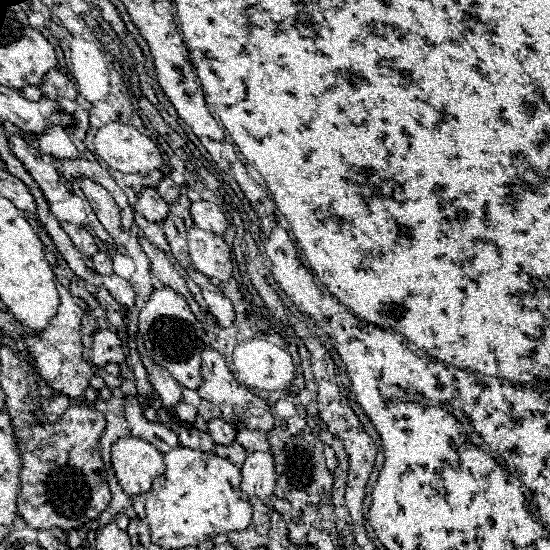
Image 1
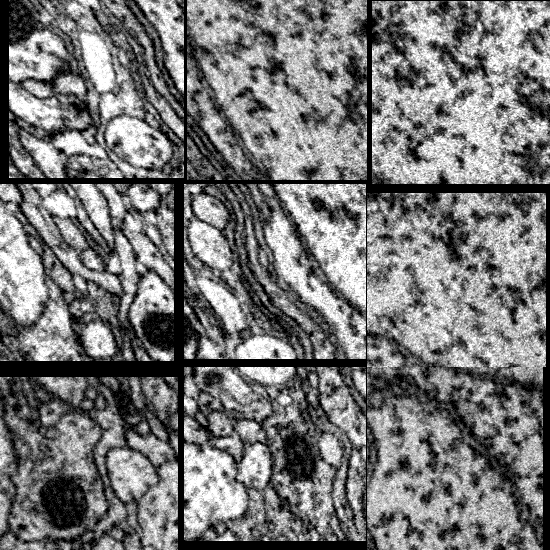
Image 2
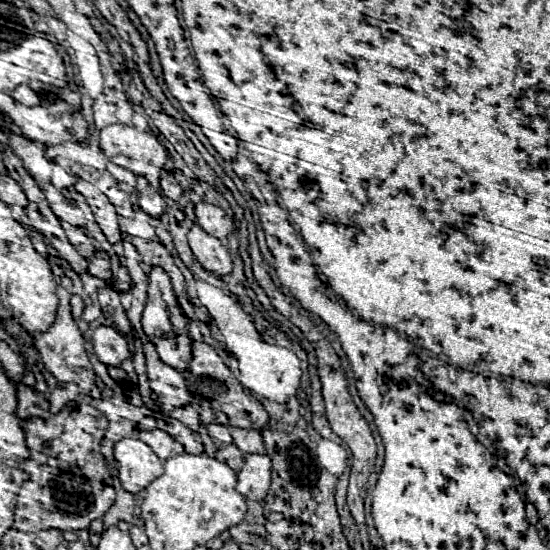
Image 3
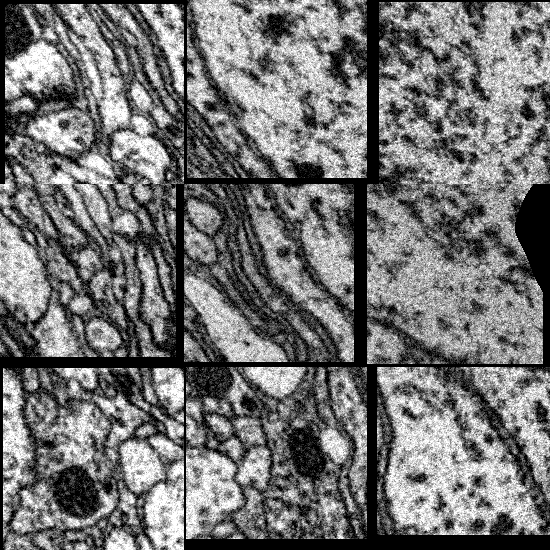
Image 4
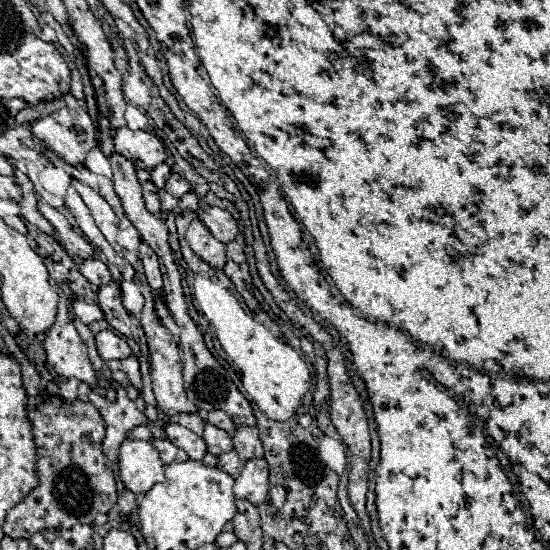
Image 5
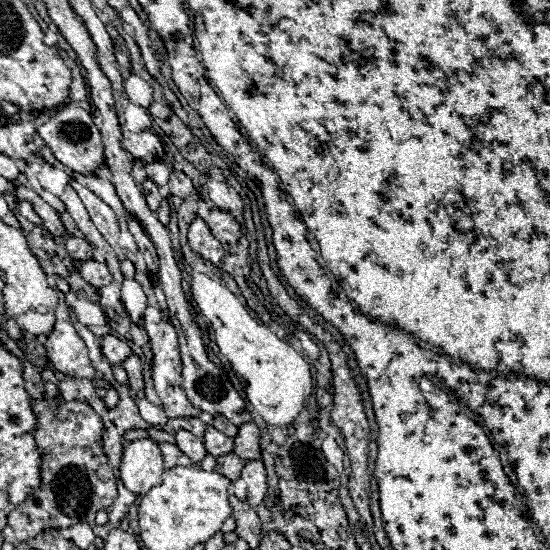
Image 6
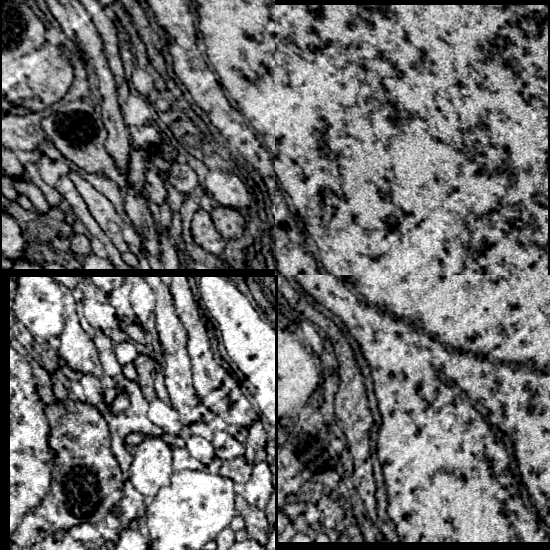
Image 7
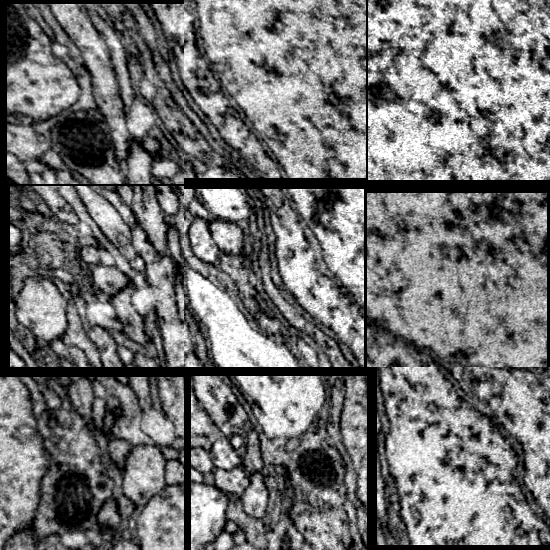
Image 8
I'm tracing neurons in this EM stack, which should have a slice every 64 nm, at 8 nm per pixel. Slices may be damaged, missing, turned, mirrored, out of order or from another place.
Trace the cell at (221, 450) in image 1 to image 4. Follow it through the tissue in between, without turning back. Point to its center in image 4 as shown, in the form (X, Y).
(233, 447)

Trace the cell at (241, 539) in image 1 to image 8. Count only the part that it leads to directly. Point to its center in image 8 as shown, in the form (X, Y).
(256, 535)

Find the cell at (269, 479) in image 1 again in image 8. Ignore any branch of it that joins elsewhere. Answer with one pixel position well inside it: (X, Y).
(255, 499)

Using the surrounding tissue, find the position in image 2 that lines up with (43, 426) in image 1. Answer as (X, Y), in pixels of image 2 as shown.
(37, 436)

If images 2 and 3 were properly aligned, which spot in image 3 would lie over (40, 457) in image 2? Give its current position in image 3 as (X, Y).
(46, 447)

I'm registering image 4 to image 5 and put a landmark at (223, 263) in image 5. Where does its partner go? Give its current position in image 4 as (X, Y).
(210, 257)

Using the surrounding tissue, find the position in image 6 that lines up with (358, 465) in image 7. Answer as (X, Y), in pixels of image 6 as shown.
(356, 474)

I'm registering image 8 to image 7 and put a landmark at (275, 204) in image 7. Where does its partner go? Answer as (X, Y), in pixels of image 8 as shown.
(274, 205)

